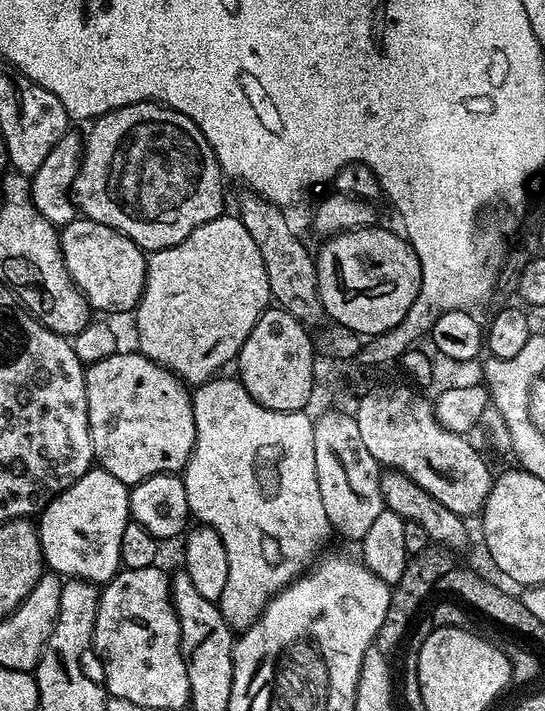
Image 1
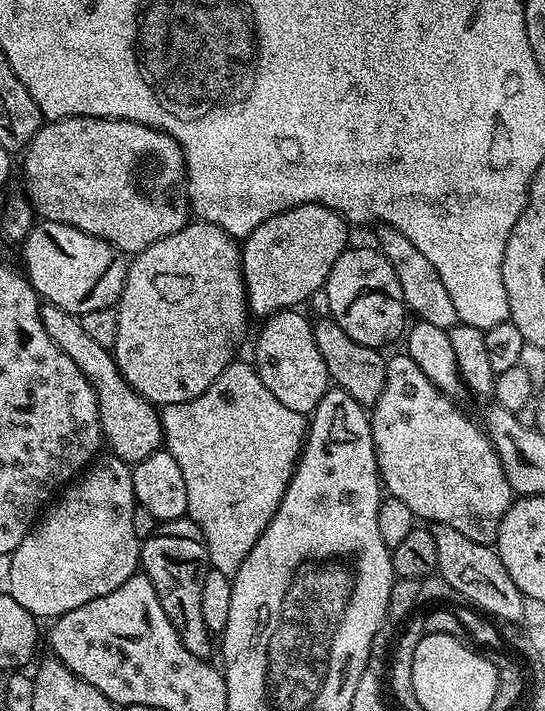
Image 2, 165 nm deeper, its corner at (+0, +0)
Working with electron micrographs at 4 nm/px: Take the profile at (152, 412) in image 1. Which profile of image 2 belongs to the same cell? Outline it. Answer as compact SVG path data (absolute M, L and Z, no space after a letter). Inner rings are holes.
M44 302L40 305L40 317L42 326L46 326L46 334L50 334L58 350L62 350L62 354L66 354L66 358L70 358L70 362L74 362L92 383L92 389L96 391L98 398L104 440L107 447L108 444L112 447L109 448L111 455L125 460L130 466L135 466L139 460L145 460L150 454L161 451L164 427L160 425L160 412L157 405L142 398L125 382L120 373L120 367L116 364L115 355L82 330L79 316Z

